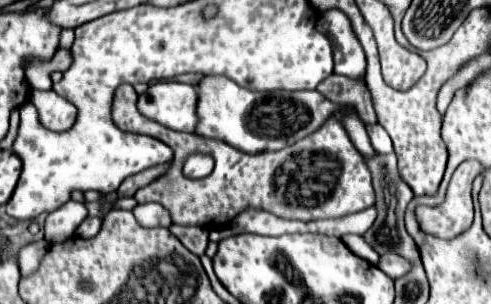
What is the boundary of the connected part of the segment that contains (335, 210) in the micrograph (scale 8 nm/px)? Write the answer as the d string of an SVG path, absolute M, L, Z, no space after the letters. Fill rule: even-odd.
M121 84L115 90L111 118L121 130L153 136L173 150L175 158L171 168L159 176L159 180L155 178L151 184L139 188L135 198L137 202L163 204L177 224L205 228L225 226L229 224L227 220L237 218L249 208L265 210L289 220L343 218L375 204L371 172L343 128L343 118L339 114L333 114L319 130L303 140L283 150L261 154L245 154L223 140L207 140L199 134L175 132L157 124L155 120L147 120L137 110L137 92L131 84ZM193 152L215 158L213 172L201 180L191 180L181 174L183 160Z

